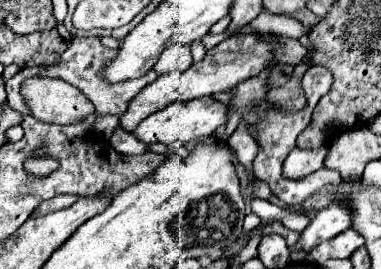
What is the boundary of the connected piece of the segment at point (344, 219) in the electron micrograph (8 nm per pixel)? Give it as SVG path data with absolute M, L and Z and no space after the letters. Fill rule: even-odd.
M331 204L329 208L317 212L317 216L301 232L301 238L297 240L295 246L291 246L291 250L311 252L315 246L345 232L349 226L351 226L349 206L347 204Z

